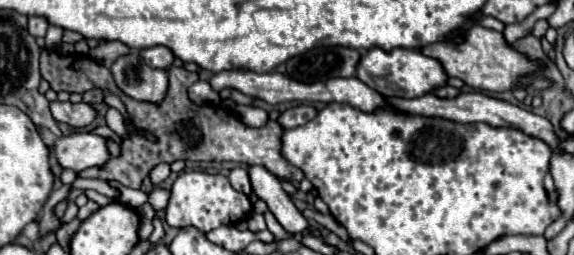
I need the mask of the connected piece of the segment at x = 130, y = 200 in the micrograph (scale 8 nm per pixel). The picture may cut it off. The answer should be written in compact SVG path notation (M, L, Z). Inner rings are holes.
M109 181L108 184L121 192L119 199L120 203L130 208L136 209L137 207L148 201L148 195L140 189L135 190L124 187L123 185L120 185L120 183L118 183L117 181Z

